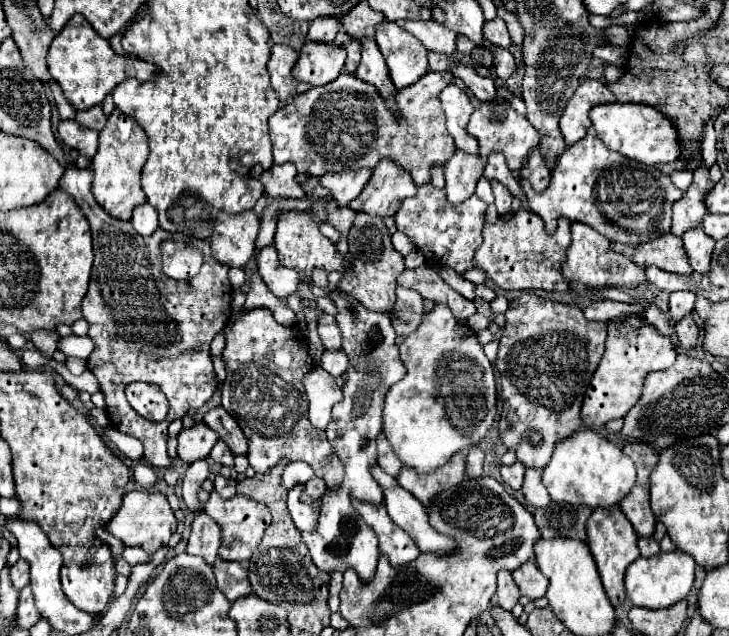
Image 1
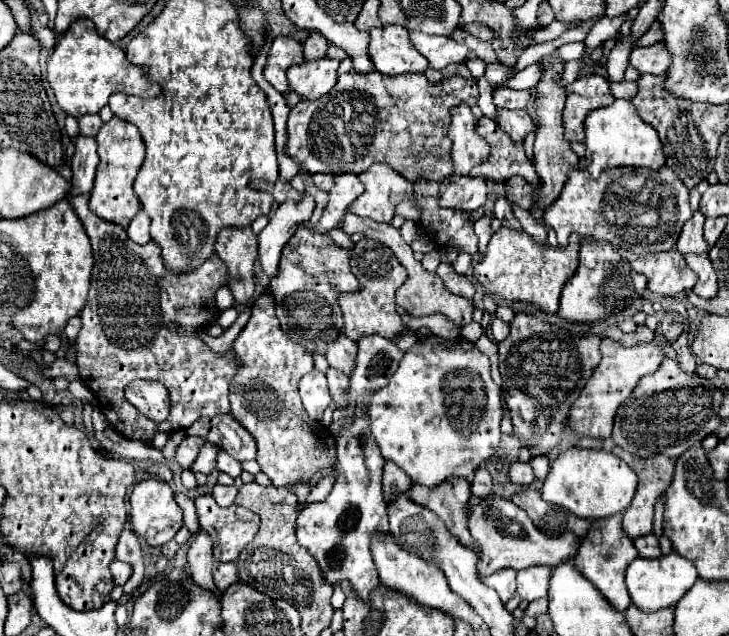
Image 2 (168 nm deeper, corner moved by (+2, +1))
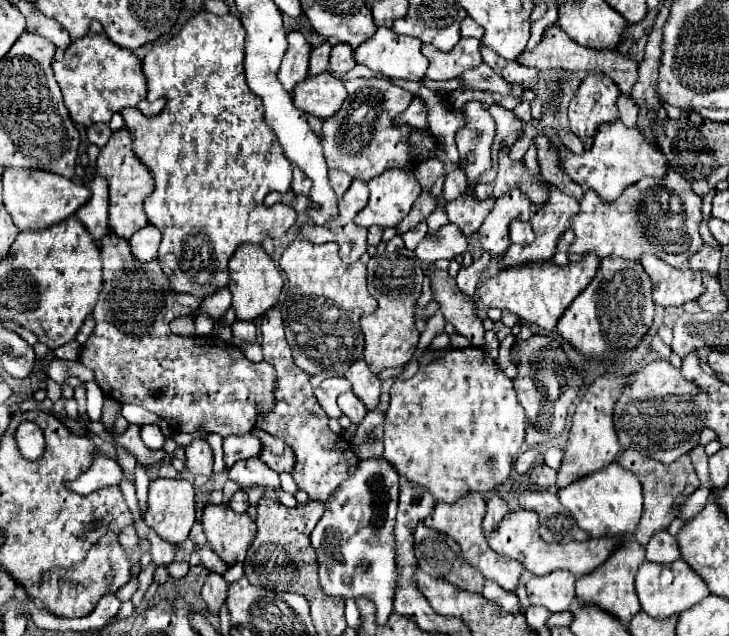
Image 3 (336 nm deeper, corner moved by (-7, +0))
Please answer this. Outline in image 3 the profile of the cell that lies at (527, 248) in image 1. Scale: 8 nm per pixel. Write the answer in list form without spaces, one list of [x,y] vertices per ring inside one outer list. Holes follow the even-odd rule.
[[[588,253],[586,259],[582,259],[580,263],[572,263],[570,267],[558,267],[552,261],[510,267],[506,271],[500,271],[496,277],[484,281],[482,287],[478,289],[478,299],[482,301],[484,307],[508,309],[510,313],[516,313],[520,321],[538,325],[546,333],[552,333],[562,313],[588,287],[598,269],[600,259],[594,257],[594,253]]]

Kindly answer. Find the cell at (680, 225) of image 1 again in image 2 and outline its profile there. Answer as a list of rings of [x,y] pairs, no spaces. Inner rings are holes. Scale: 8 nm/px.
[[[697,210],[697,212],[693,212],[691,220],[687,220],[683,224],[681,236],[677,238],[677,250],[681,254],[687,254],[687,252],[701,254],[707,250],[705,238],[703,238],[703,222],[705,222],[705,216],[701,210]]]

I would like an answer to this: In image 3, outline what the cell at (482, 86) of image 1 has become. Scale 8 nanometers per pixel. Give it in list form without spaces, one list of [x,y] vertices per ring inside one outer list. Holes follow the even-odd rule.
[[[536,137],[536,145],[538,145],[540,171],[542,171],[542,177],[546,179],[546,183],[562,189],[562,193],[566,193],[566,195],[574,197],[576,201],[580,201],[584,197],[586,187],[576,185],[574,181],[570,181],[570,177],[566,177],[562,173],[562,169],[558,167],[560,155],[550,147],[550,139],[548,137]]]

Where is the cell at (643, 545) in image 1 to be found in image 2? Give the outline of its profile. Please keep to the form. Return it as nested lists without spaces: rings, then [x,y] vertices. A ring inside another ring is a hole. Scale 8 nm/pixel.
[[[647,534],[647,536],[637,538],[635,546],[637,546],[641,558],[657,558],[657,556],[661,556],[661,548],[659,548],[659,542],[657,542],[655,534]]]

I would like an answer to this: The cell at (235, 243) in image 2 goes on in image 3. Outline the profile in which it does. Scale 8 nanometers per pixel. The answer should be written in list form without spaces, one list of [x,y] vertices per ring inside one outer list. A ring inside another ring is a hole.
[[[248,243],[242,245],[242,249],[236,249],[236,253],[232,255],[228,267],[230,267],[228,289],[232,293],[232,309],[238,321],[256,321],[278,303],[284,279],[274,259],[266,255],[262,245],[248,245]]]

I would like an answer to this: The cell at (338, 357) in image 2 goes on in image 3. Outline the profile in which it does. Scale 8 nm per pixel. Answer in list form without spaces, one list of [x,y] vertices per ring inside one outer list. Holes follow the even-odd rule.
[[[356,361],[346,371],[346,379],[352,383],[354,395],[358,399],[362,399],[362,403],[366,405],[366,409],[368,411],[376,411],[378,403],[380,403],[382,381],[374,373],[370,373],[368,365],[364,361]]]

